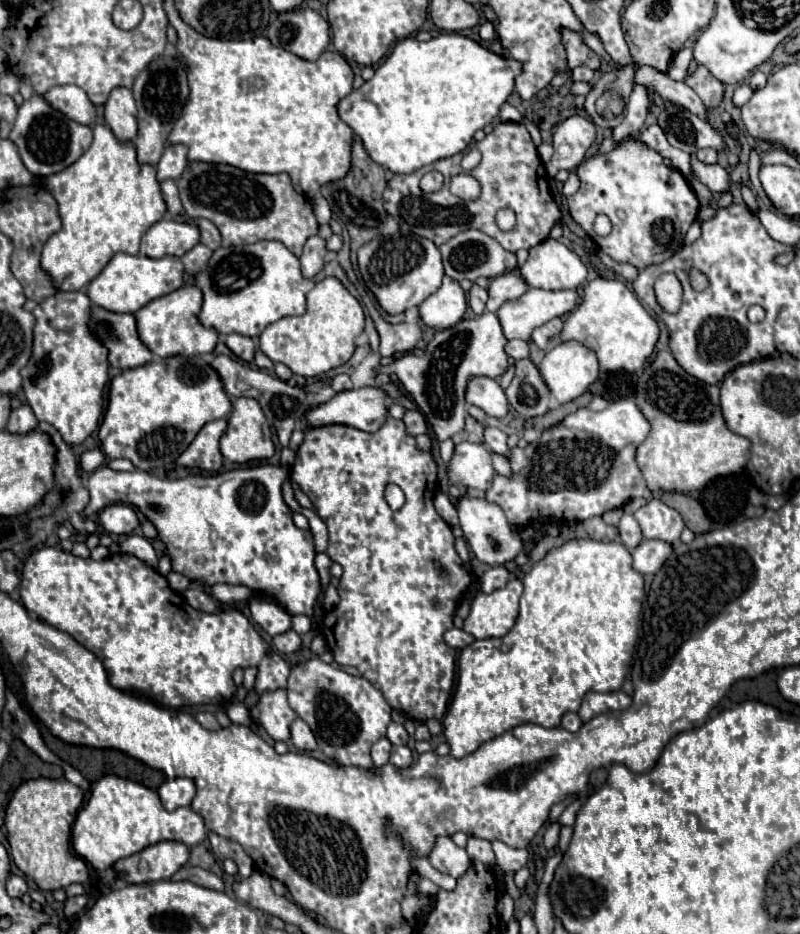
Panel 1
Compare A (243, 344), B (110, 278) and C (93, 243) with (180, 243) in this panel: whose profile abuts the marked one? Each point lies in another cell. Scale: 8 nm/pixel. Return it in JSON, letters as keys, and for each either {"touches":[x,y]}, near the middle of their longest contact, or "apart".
{"A":"apart","B":{"touches":[158,258]},"C":{"touches":[147,230]}}

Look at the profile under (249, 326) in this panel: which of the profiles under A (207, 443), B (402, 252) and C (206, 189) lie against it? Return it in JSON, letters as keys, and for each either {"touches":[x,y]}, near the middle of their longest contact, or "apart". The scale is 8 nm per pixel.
{"A":"apart","B":"apart","C":{"touches":[265,239]}}

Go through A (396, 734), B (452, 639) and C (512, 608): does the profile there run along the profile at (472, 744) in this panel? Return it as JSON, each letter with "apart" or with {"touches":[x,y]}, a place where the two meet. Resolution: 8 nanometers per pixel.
{"A":"apart","B":{"touches":[467,646]},"C":{"touches":[514,621]}}

